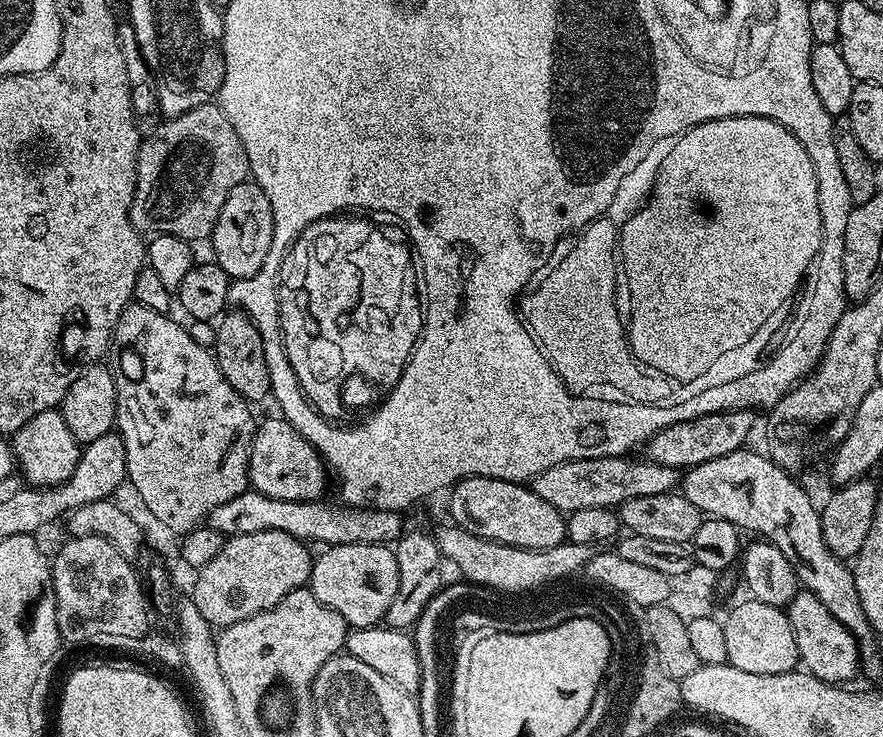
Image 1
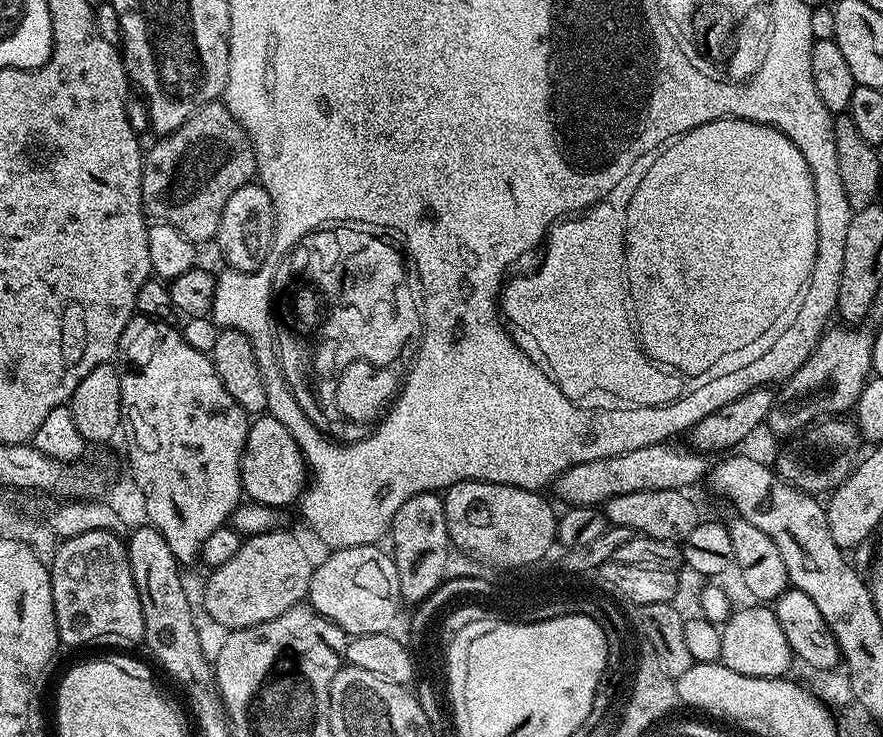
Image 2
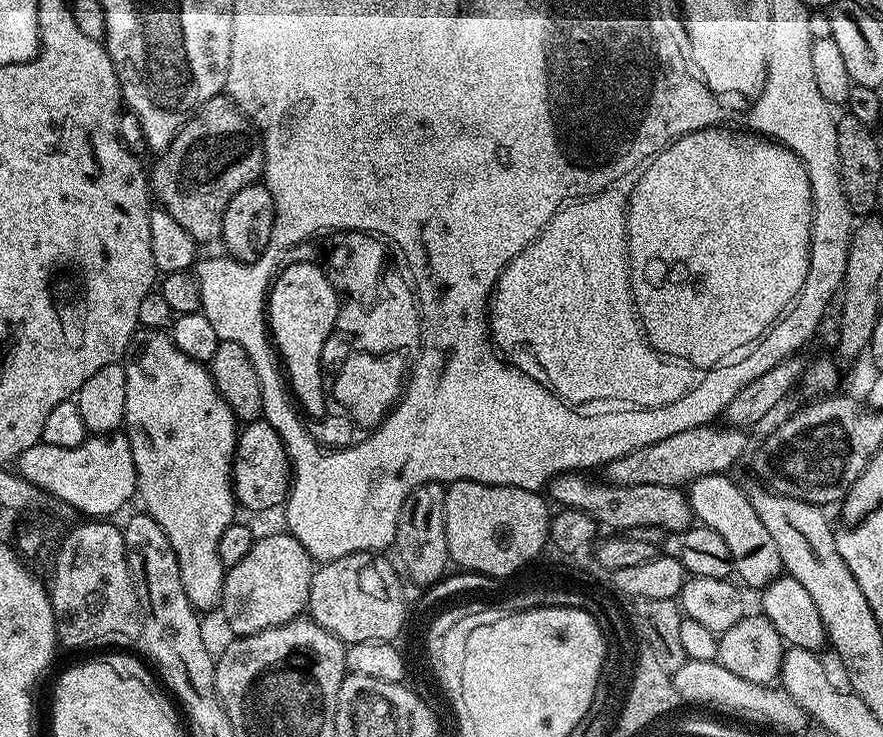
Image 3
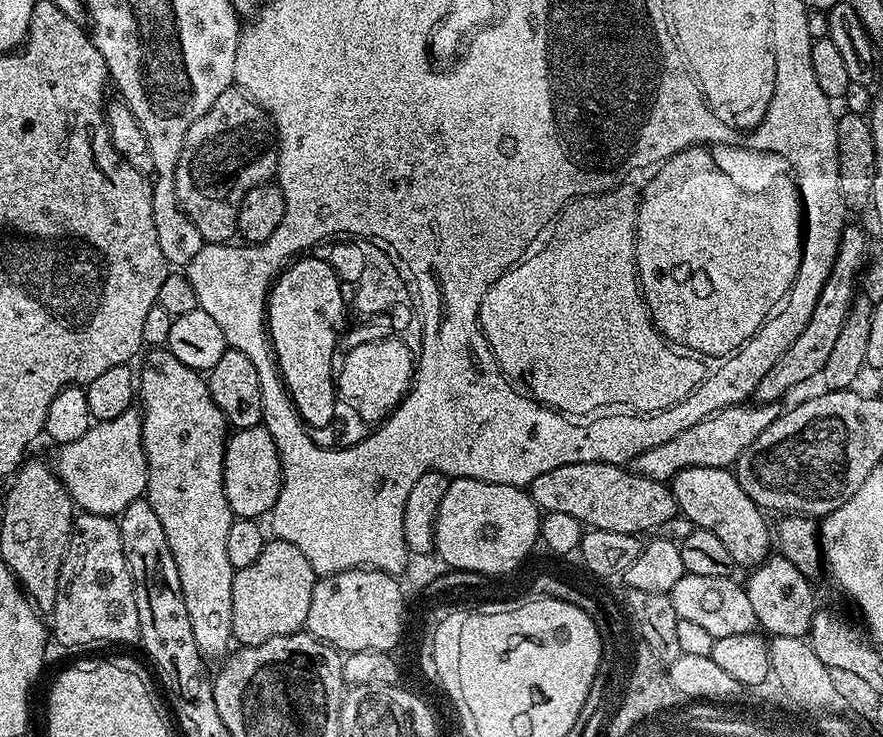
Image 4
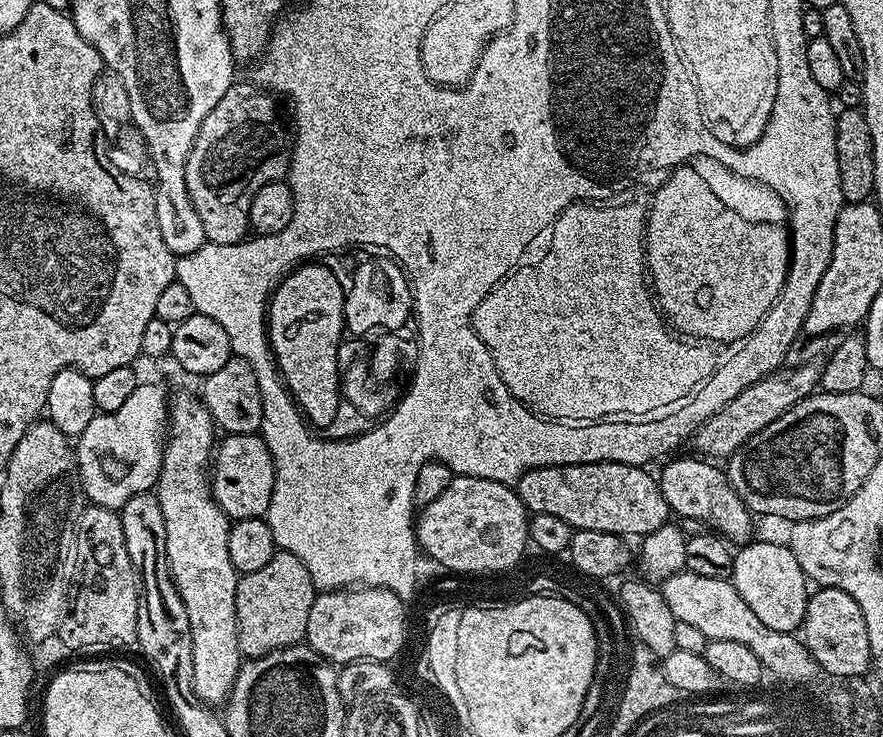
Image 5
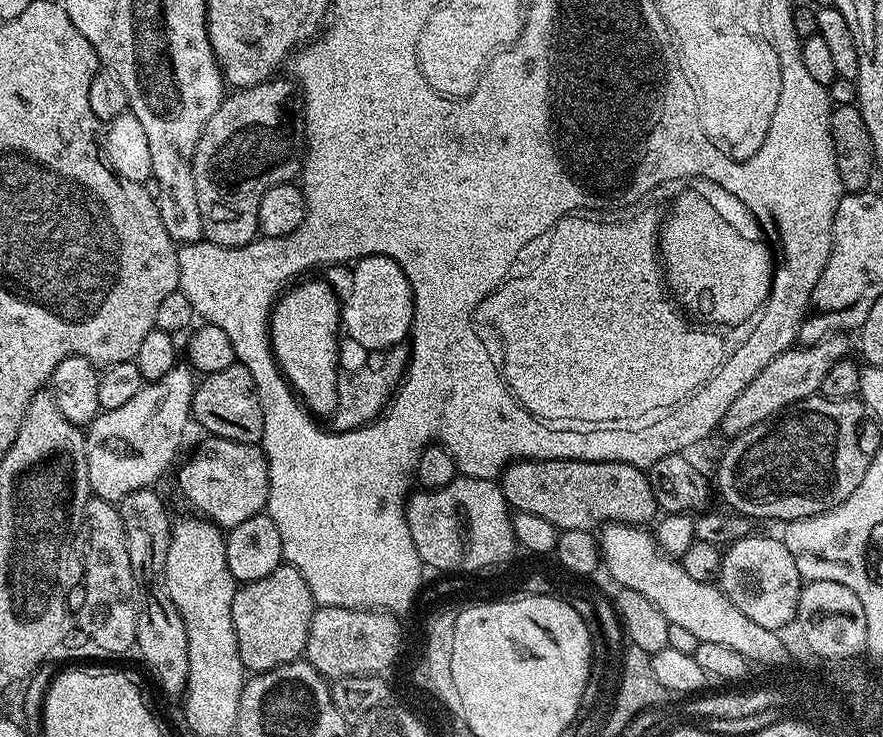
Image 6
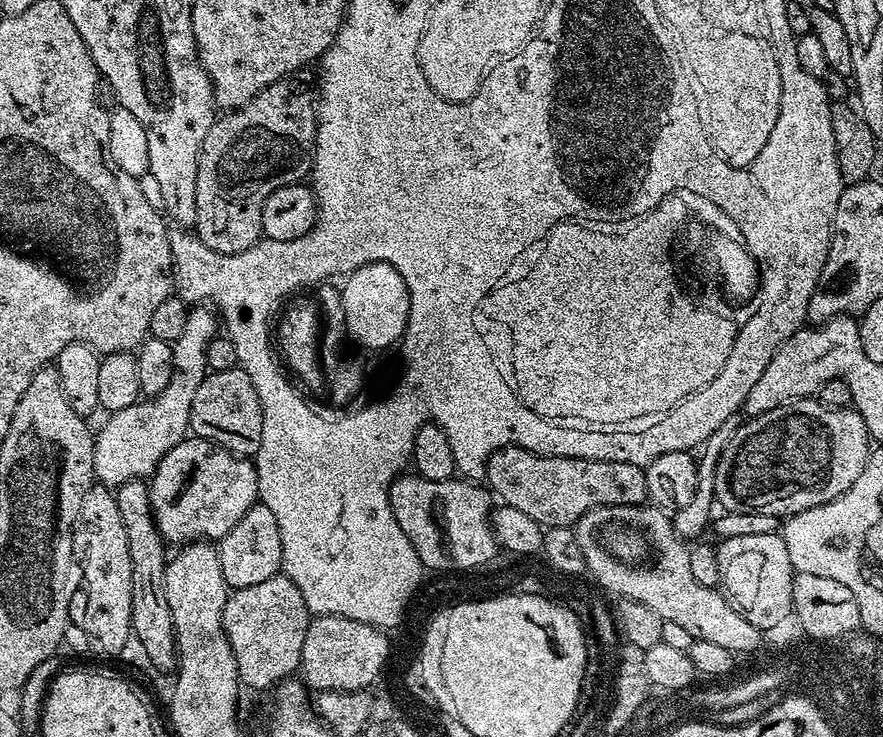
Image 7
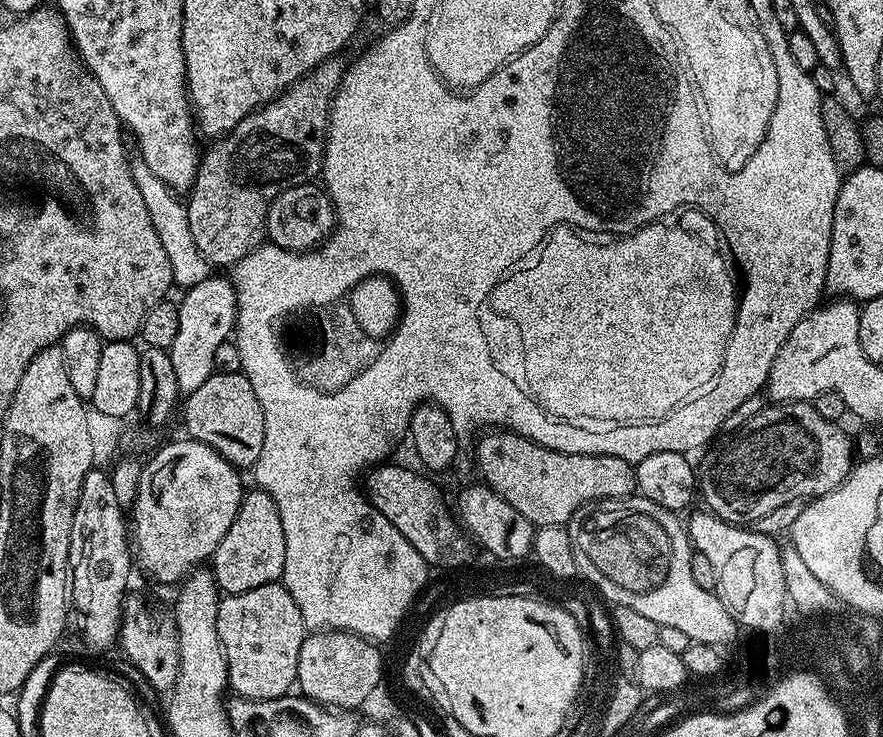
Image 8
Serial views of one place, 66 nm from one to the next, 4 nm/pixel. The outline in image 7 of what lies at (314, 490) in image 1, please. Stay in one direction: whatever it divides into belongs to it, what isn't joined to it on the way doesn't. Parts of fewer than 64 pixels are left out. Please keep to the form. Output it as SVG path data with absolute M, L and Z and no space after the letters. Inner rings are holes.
M195 434L158 462L148 480L148 493L160 536L175 546L219 542L260 499L255 463Z

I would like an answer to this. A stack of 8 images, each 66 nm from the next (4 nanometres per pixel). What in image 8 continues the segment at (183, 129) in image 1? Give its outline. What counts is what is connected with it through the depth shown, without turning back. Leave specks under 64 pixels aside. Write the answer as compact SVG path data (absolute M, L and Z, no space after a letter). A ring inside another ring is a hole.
M329 58L320 63L317 68L297 84L291 84L286 91L275 96L268 104L262 105L257 112L252 112L246 118L242 118L242 122L238 122L238 126L234 126L234 130L230 130L227 136L217 139L216 144L209 152L205 151L200 157L200 168L196 171L196 180L192 183L192 190L186 200L188 209L188 225L190 226L190 234L194 238L194 246L198 246L198 250L208 259L209 265L228 264L227 266L236 265L242 258L246 258L259 248L266 240L266 229L268 226L268 211L274 202L274 198L278 198L278 194L282 194L286 190L290 190L299 184L313 183L321 175L324 167L324 143L328 137L328 115L332 112L332 100L336 96L336 89L340 86L340 78L344 74L345 65L339 64L339 59Z

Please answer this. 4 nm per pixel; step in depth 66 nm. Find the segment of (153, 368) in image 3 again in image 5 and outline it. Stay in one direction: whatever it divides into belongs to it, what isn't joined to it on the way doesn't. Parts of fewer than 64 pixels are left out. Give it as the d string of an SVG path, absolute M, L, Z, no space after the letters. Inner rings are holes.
M199 395L180 396L171 401L168 410L168 422L166 425L166 439L163 441L164 457L160 467L160 476L156 479L155 493L158 498L158 506L162 506L162 519L166 521L166 554L168 555L168 569L172 575L174 586L182 598L182 606L186 606L186 618L190 618L190 646L194 654L194 682L196 683L196 693L198 698L209 706L220 706L225 703L234 684L234 678L238 674L242 657L238 646L238 618L236 617L236 581L238 573L234 562L230 562L230 534L228 533L230 521L228 516L216 504L212 497L212 486L210 483L210 465L214 455L214 449L218 443L218 429L216 423L212 421L210 410L206 410L204 401Z

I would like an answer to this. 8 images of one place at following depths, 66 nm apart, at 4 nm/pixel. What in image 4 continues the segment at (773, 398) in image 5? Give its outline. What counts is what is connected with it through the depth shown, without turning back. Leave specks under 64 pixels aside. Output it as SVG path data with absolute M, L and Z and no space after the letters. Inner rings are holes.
M745 402L731 404L728 408L718 410L713 416L707 416L702 422L690 426L690 430L682 430L670 442L662 442L662 446L653 446L644 450L630 461L631 471L637 472L642 478L654 478L671 482L682 470L694 466L710 466L711 468L731 469L736 460L780 416L782 411L779 403Z

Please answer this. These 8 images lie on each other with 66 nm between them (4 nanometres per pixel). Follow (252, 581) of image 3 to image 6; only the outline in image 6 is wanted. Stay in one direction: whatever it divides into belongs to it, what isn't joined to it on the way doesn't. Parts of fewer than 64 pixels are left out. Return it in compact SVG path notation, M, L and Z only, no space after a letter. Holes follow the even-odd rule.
M281 562L266 578L258 578L249 584L240 584L234 594L232 617L234 618L234 634L238 638L238 654L242 658L245 669L249 673L274 670L274 666L282 666L286 662L299 660L305 655L310 634L310 622L314 611L314 601L310 594L310 586L306 586L306 578L298 574L298 570L287 562Z

